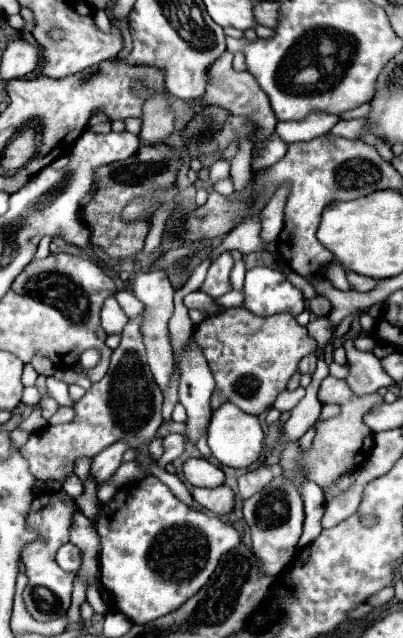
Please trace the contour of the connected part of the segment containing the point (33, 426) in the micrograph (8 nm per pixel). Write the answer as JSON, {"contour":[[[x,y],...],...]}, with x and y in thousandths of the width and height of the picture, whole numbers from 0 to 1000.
{"contour":[[[94,630],[94,633],[84,633],[79,649],[74,649],[65,658],[50,661],[50,671],[55,671],[55,674],[69,674],[69,677],[89,677],[89,674],[109,671],[114,665],[119,665],[119,661],[99,652],[99,630]]]}

